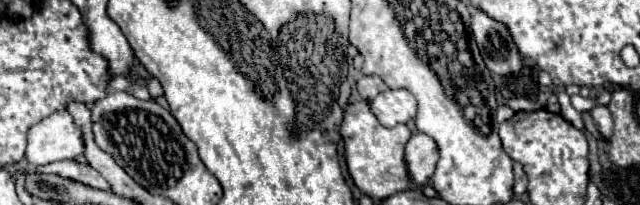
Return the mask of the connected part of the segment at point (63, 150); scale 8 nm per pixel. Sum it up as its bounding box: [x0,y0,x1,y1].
[25,110,83,166]

